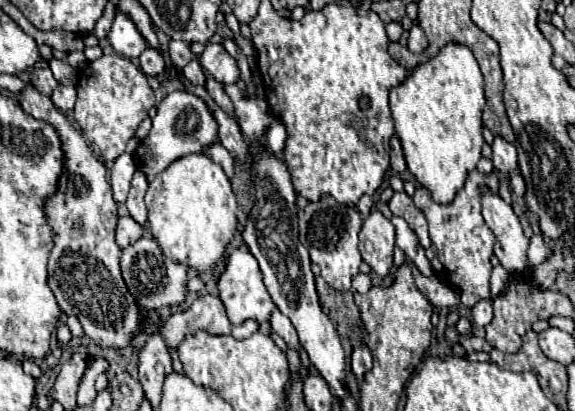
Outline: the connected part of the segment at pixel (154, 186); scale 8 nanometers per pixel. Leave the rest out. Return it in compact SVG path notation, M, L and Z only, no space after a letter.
M192 153L180 157L174 163L170 163L160 175L156 175L146 191L146 207L148 207L150 231L158 241L158 245L162 247L164 255L168 255L172 261L186 263L194 271L208 271L222 257L236 229L238 203L232 193L230 179L226 177L224 169L204 153Z

